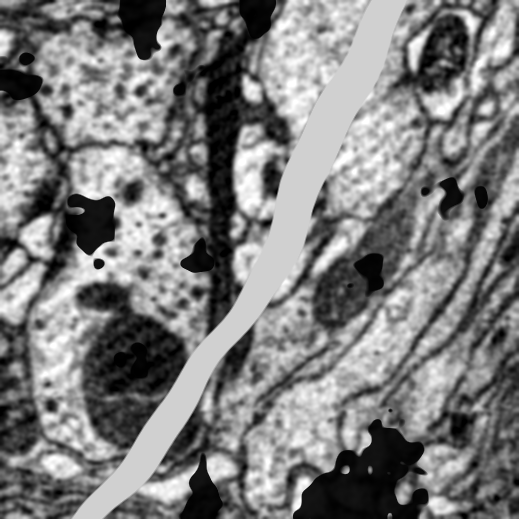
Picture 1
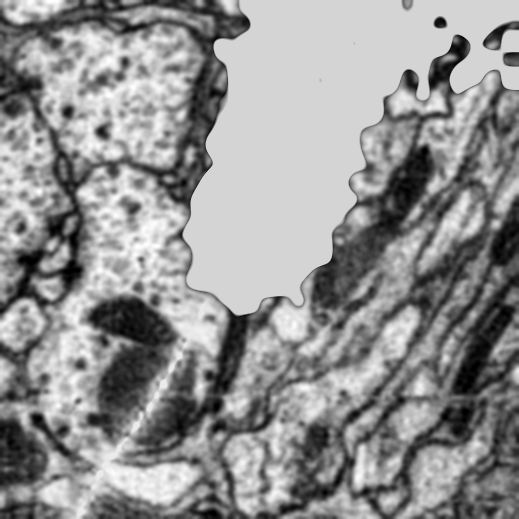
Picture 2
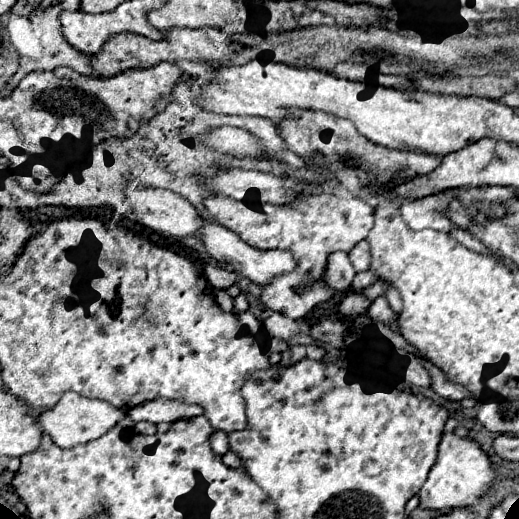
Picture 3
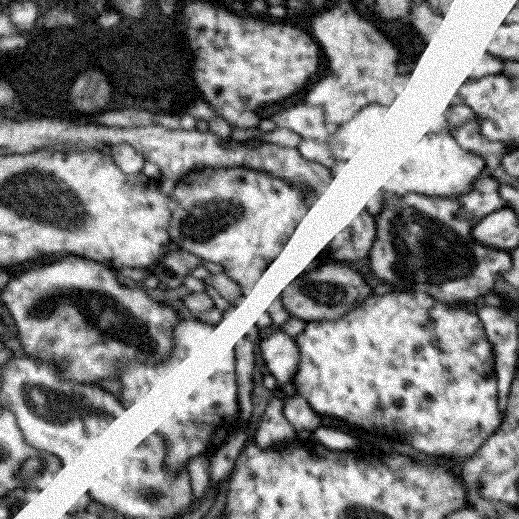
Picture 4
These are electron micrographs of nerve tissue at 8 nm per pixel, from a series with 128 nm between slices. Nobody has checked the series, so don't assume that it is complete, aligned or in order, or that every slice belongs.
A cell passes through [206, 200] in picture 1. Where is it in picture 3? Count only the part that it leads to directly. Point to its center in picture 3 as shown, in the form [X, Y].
[309, 227]

